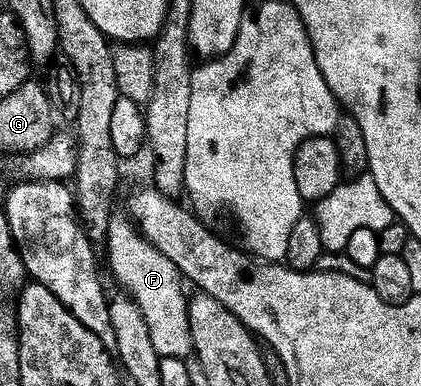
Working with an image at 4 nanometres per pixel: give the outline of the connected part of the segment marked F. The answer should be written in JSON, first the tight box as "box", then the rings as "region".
{"box":[104,218,194,360],"region":[[[111,218],[110,231],[107,233],[104,246],[110,250],[110,267],[118,278],[119,288],[134,300],[134,304],[144,313],[148,321],[148,333],[156,353],[162,359],[178,358],[189,360],[194,355],[194,342],[190,332],[190,312],[188,295],[182,292],[184,280],[182,274],[160,251],[142,236],[141,231],[129,218]]]}

